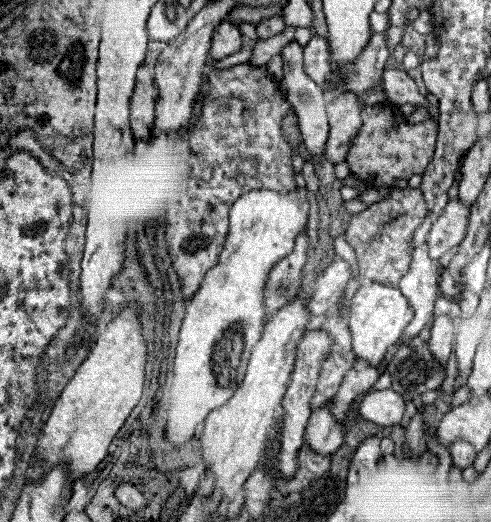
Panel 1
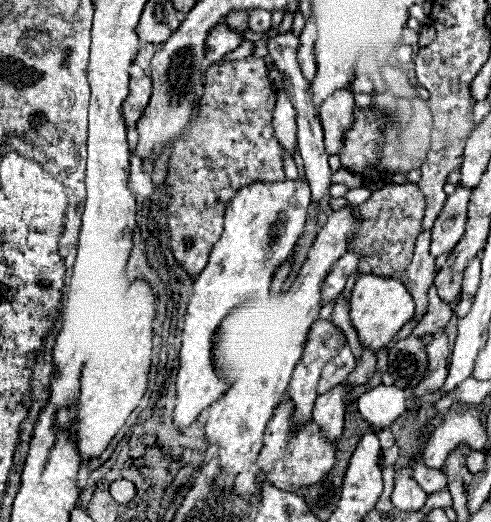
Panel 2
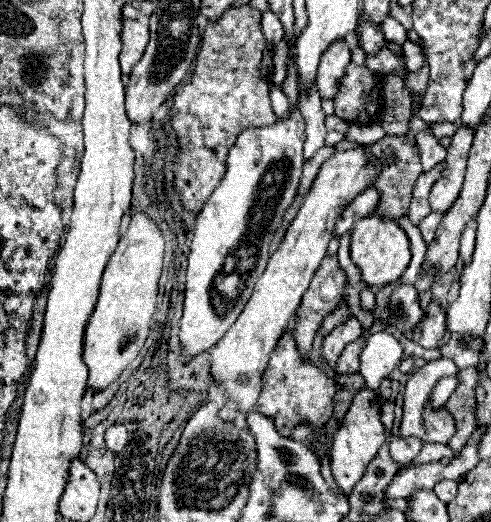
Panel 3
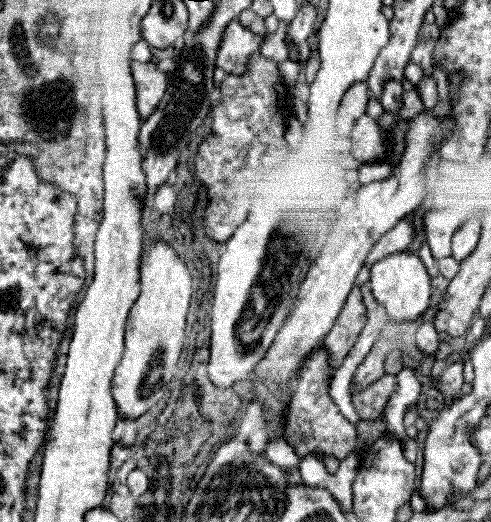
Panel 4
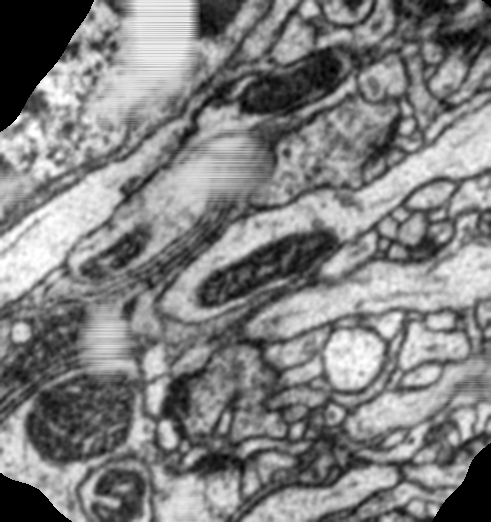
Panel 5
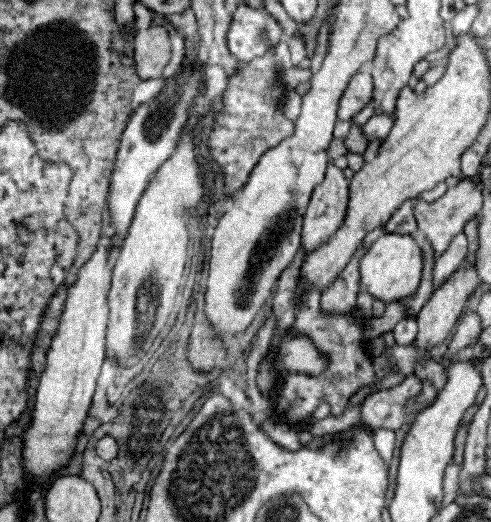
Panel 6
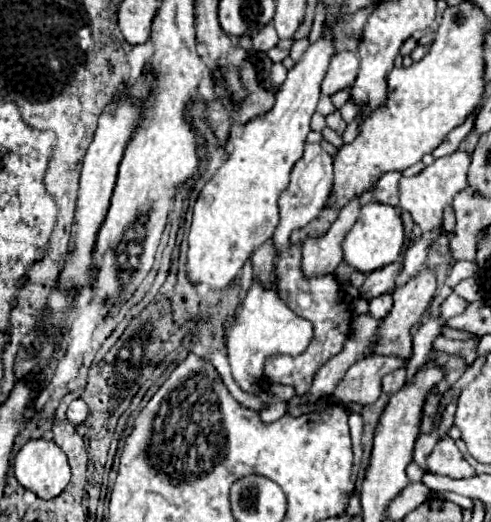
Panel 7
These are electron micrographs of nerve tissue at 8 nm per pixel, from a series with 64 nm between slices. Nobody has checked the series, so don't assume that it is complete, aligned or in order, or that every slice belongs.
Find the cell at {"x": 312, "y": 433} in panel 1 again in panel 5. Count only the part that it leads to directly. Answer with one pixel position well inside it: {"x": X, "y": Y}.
{"x": 304, "y": 395}

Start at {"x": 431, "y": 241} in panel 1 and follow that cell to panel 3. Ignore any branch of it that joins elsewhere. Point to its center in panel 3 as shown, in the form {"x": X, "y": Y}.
{"x": 448, "y": 187}

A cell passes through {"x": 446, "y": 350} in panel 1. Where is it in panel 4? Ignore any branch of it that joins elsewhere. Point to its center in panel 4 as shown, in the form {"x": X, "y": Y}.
{"x": 451, "y": 380}

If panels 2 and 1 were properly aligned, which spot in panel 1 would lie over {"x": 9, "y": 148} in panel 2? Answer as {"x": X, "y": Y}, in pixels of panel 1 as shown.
{"x": 14, "y": 145}

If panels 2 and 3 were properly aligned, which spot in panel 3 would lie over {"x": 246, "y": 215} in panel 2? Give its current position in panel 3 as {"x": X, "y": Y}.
{"x": 243, "y": 166}

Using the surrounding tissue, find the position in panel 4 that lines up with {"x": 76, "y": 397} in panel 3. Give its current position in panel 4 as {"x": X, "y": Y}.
{"x": 99, "y": 446}

